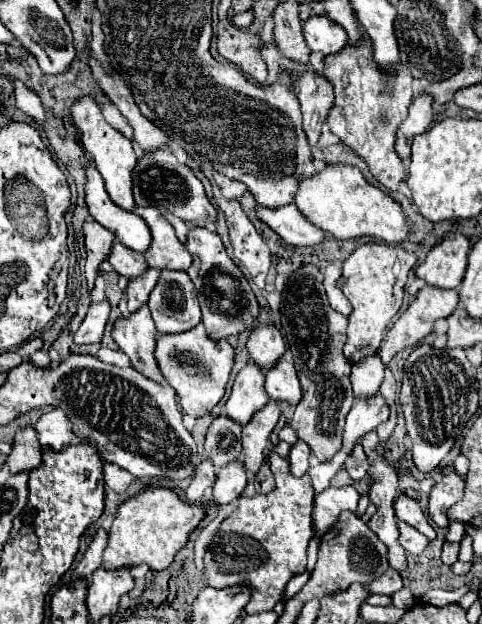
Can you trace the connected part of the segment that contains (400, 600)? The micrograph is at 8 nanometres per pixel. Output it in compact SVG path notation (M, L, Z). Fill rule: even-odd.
M403 588L401 592L395 592L395 596L393 596L393 604L395 604L395 608L409 608L409 606L413 606L413 604L417 604L421 598L417 598L413 592L409 592L407 588Z

